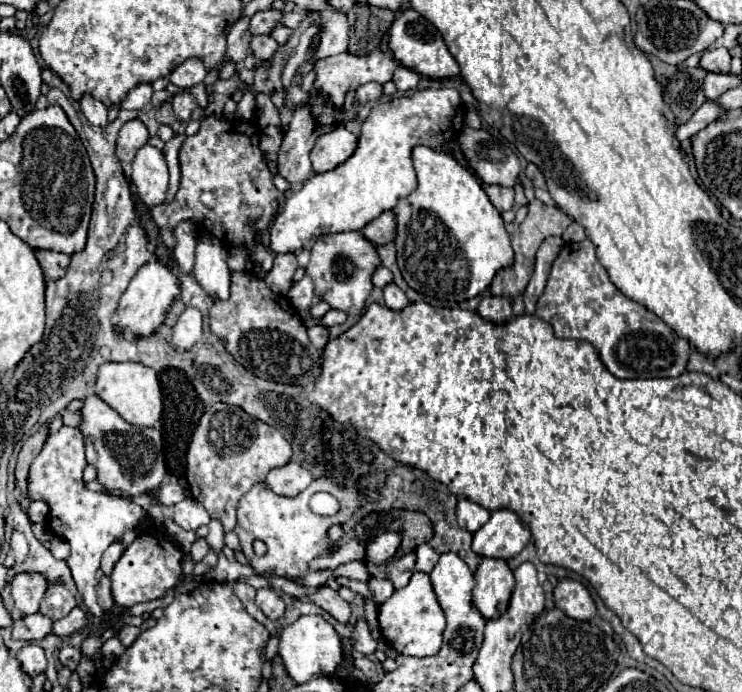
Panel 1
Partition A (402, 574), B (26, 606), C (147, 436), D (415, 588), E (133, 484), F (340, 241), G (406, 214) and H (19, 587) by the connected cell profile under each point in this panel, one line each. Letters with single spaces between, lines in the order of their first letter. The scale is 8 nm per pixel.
A
B H
C E
D
F
G

